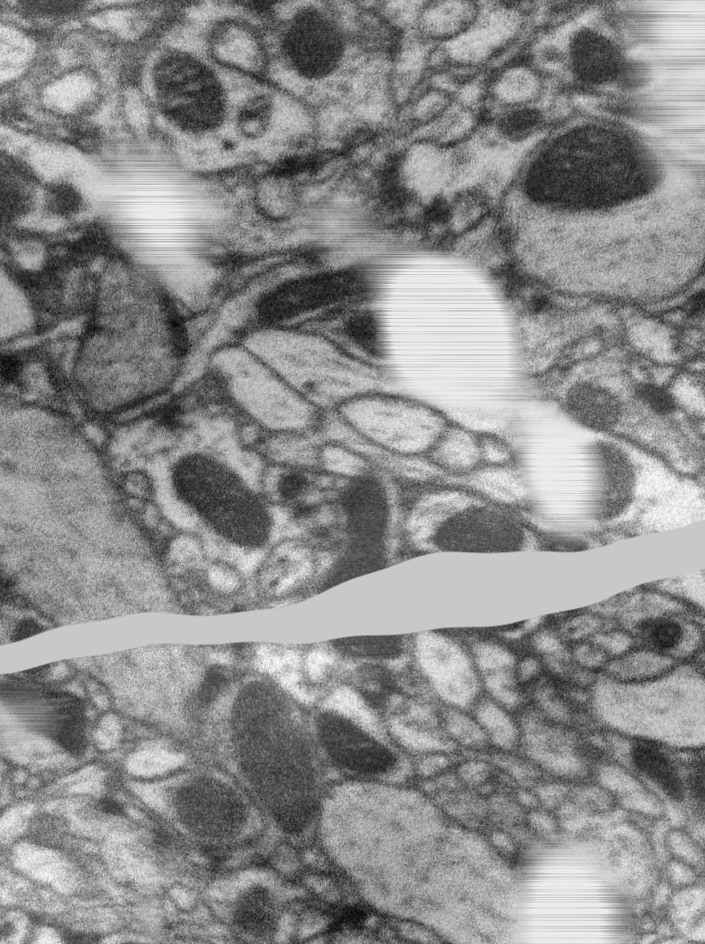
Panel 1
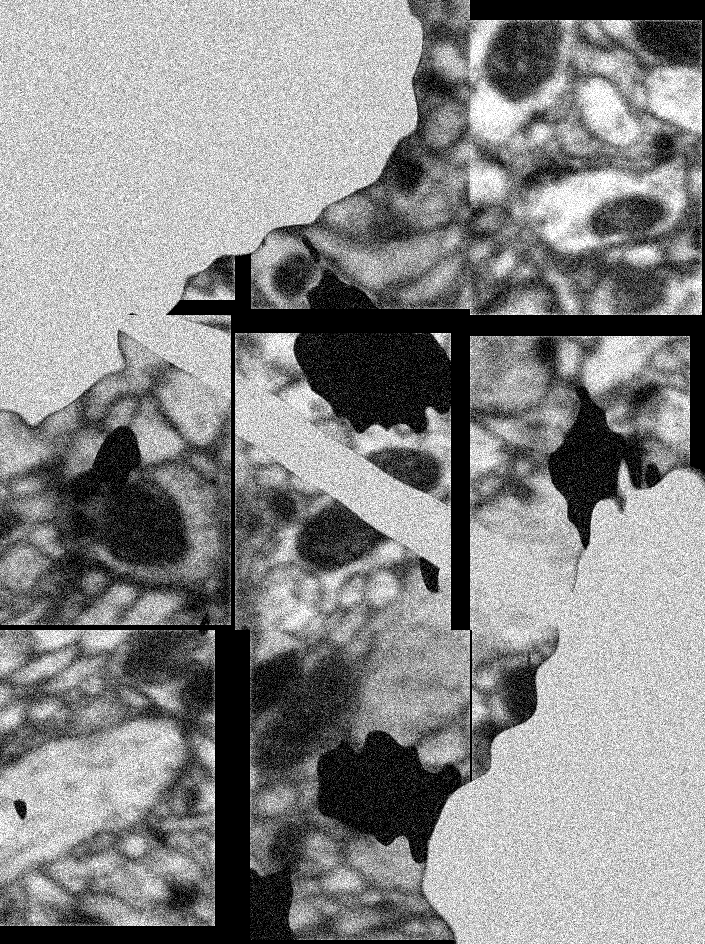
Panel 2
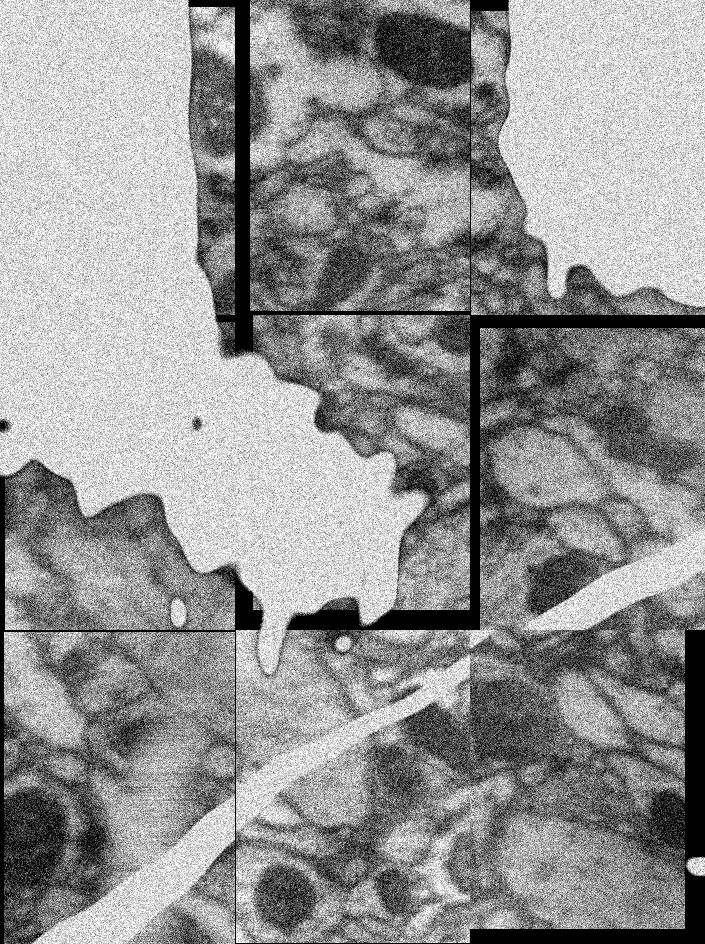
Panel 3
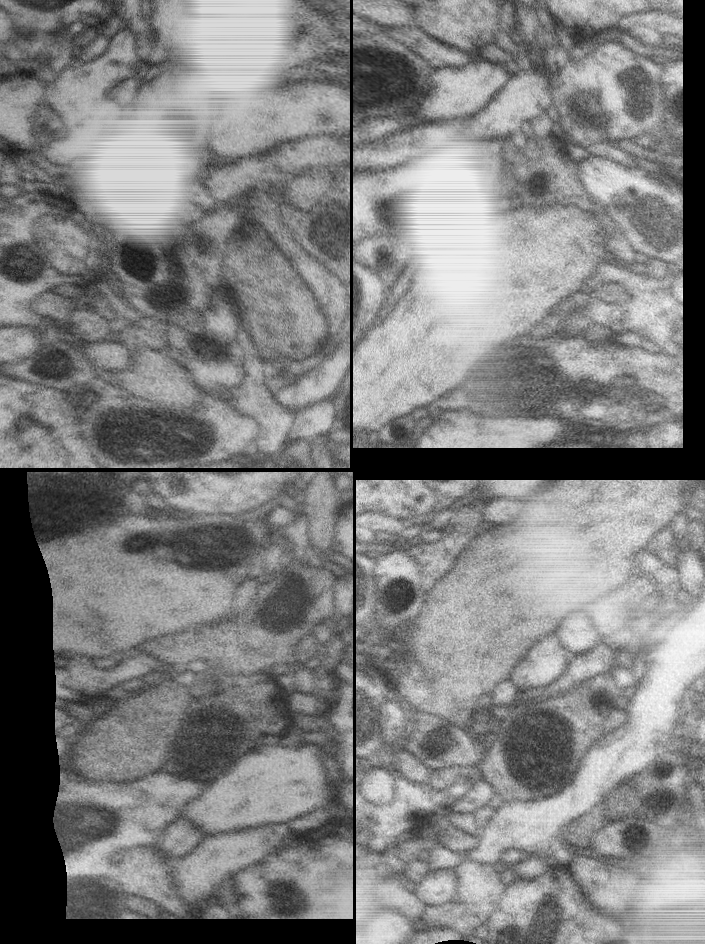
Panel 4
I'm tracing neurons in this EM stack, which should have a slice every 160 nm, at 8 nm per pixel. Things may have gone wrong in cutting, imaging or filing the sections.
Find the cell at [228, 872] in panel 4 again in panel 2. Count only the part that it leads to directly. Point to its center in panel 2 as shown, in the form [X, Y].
[153, 434]

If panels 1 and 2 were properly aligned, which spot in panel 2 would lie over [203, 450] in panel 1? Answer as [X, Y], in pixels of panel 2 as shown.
[396, 446]

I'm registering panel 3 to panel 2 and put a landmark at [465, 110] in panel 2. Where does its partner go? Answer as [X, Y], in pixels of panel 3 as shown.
[312, 200]

